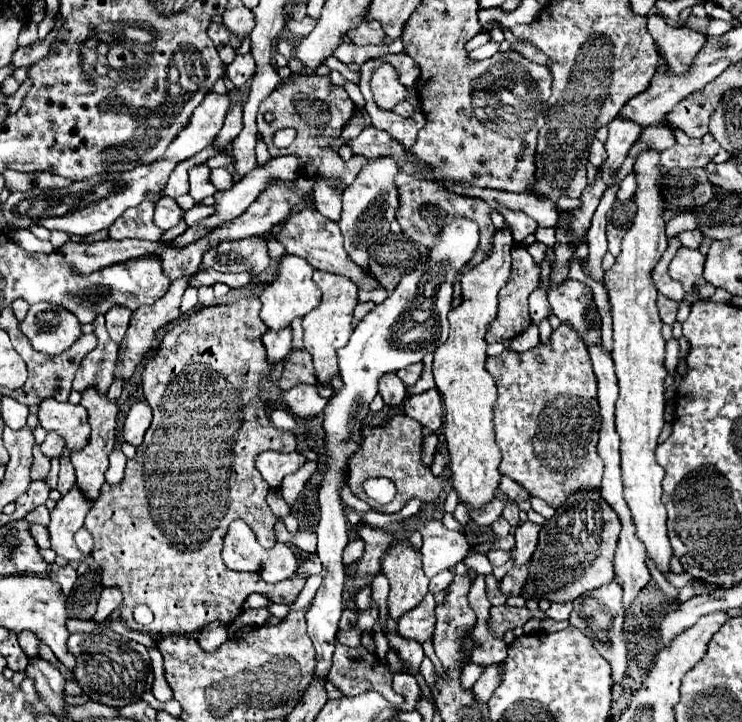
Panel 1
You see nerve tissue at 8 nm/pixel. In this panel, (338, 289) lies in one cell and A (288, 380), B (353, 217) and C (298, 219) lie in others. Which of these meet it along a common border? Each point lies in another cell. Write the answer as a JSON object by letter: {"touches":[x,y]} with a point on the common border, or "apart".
{"A":{"touches":[312,364]},"B":"apart","C":{"touches":[339,275]}}

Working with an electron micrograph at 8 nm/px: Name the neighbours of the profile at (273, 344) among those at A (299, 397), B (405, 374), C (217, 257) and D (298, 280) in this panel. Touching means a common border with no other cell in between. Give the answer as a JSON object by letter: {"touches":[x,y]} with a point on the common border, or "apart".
{"A":"apart","B":"apart","C":"apart","D":{"touches":[278,329]}}

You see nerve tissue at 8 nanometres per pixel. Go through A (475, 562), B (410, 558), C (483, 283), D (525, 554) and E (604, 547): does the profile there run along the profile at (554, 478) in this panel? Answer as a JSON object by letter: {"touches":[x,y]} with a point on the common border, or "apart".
{"A":"apart","B":"apart","C":{"touches":[493,416]},"D":"apart","E":{"touches":[574,492]}}

